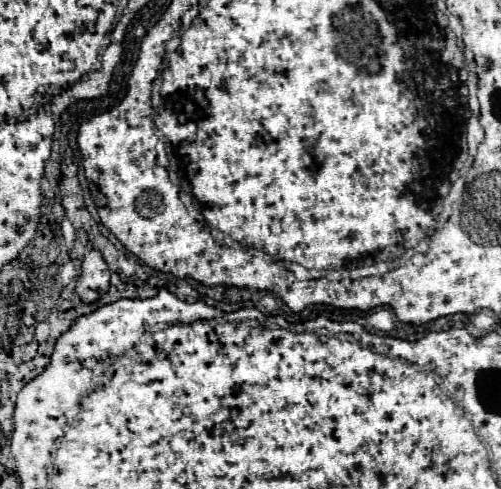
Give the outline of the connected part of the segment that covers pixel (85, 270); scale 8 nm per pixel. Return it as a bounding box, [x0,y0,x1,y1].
[75,251,109,303]

